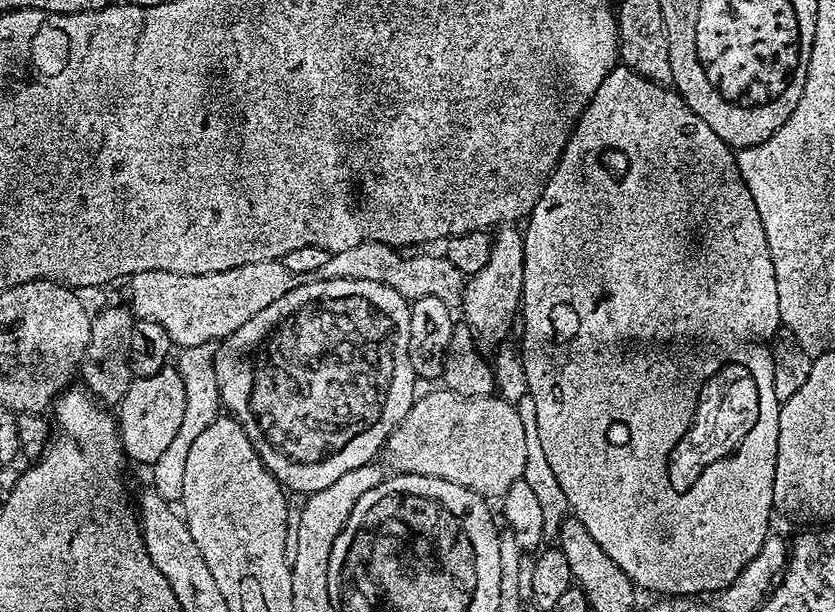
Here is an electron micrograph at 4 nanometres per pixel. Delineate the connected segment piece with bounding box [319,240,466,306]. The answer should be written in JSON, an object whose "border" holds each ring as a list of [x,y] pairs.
{"border":[[[366,240],[363,244],[352,246],[350,250],[331,253],[319,275],[325,280],[330,278],[377,280],[398,290],[398,294],[402,294],[410,302],[418,298],[442,298],[442,302],[456,306],[463,301],[466,277],[442,254],[412,256],[409,260],[403,260],[400,256],[403,255],[388,244]]]}

